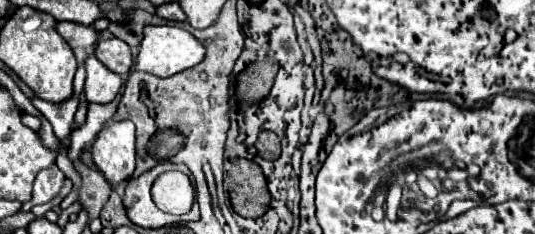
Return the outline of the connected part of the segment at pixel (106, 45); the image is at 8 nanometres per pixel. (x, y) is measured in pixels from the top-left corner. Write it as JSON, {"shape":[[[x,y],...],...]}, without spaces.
{"shape":[[[105,39],[99,41],[95,49],[95,57],[113,73],[125,75],[133,67],[133,57],[131,57],[131,47],[123,43],[121,39]]]}

